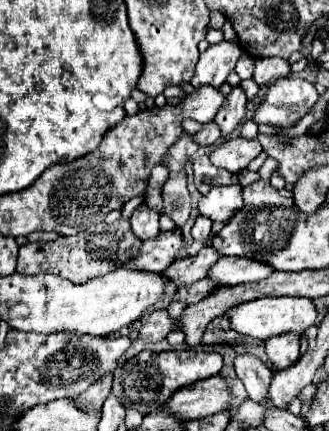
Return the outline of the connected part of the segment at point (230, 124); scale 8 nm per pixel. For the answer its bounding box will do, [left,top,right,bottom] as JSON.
[213,86,247,136]

